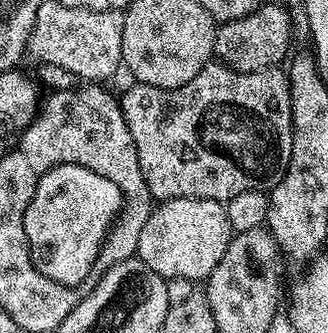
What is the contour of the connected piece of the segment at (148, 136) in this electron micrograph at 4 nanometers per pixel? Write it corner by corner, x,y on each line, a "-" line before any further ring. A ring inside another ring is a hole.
210,62
191,82
178,88
156,88
136,82
130,85
125,93
120,93
121,109
154,201
195,198
224,202
243,194
243,190
271,190
283,178
291,158
293,123
289,77
280,67
241,73
224,62

